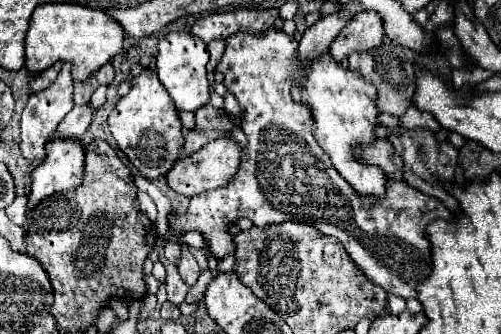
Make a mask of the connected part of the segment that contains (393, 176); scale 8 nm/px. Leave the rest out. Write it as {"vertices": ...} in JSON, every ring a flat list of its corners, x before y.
{"vertices":[[270,27,264,37,236,33,226,39,226,51,218,63,218,71,224,73,226,89,240,103,242,131,246,133,248,145,242,147,240,167,228,185,194,195,186,215,169,216,167,233,175,236,200,231,208,251,222,259,234,251,234,245,228,243,228,229,240,217,252,219,258,227,282,221,306,223,324,235,336,237,374,285,402,299,416,297,416,279,410,279,410,275,428,275,432,267,430,243,424,237,424,229,434,219,450,219,452,213,438,199,412,189,404,181,404,161,388,139,364,145,356,153,358,161,384,171,384,197,358,195,350,183,340,177,310,131,310,113,302,103,294,103,290,97,292,83,310,67,310,61,304,63,304,67,294,63,296,49,298,41,284,31,274,31,274,27]]}

